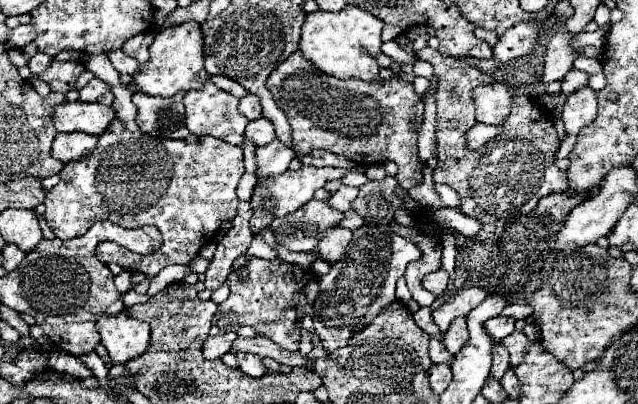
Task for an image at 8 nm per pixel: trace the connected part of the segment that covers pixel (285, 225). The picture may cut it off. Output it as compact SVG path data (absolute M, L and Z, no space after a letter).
M311 199L295 213L289 213L271 223L275 239L292 252L307 252L315 249L323 239L323 229L339 225L343 213L333 209L327 201Z

